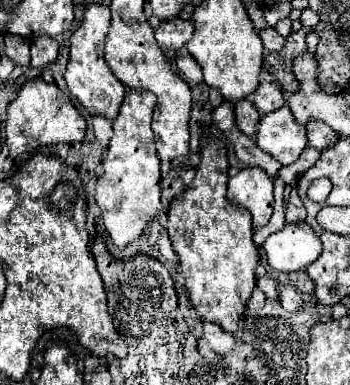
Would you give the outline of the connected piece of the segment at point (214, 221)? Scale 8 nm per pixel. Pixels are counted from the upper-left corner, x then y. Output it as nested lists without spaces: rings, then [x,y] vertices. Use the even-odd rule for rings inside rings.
[[[202,140],[202,162],[196,168],[194,180],[186,186],[186,192],[170,204],[166,230],[198,318],[236,334],[238,322],[256,288],[256,266],[260,254],[252,240],[252,216],[248,216],[244,208],[234,208],[226,200],[226,182],[228,158],[224,144]]]

